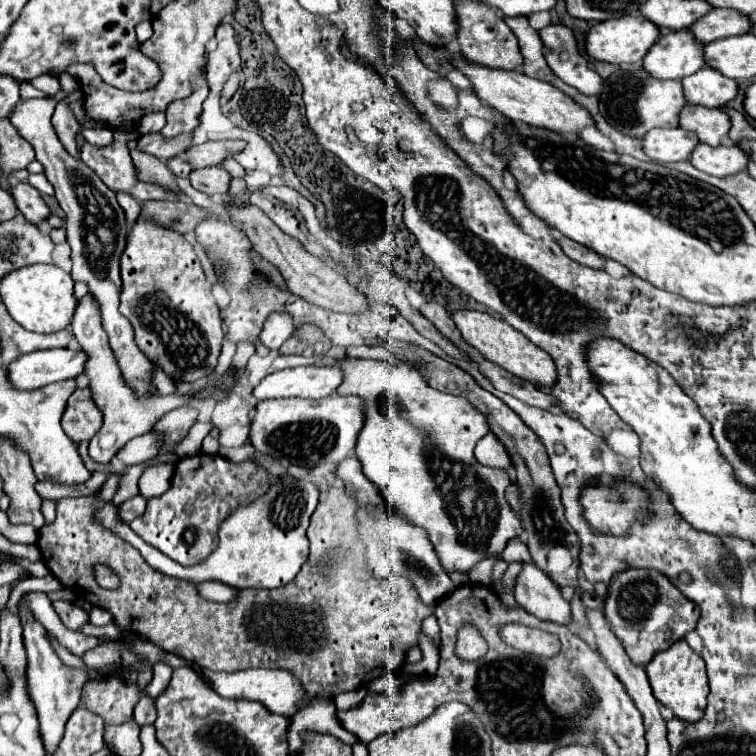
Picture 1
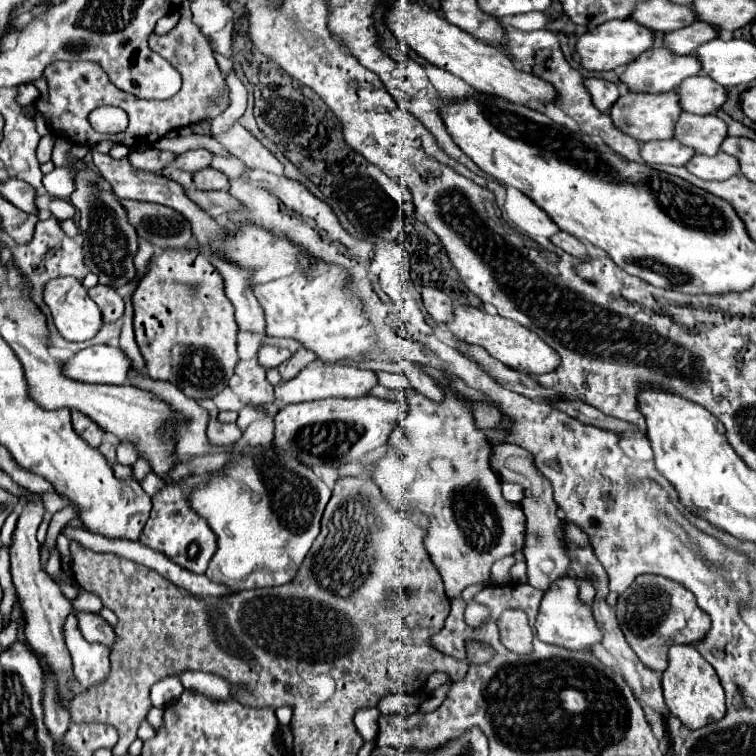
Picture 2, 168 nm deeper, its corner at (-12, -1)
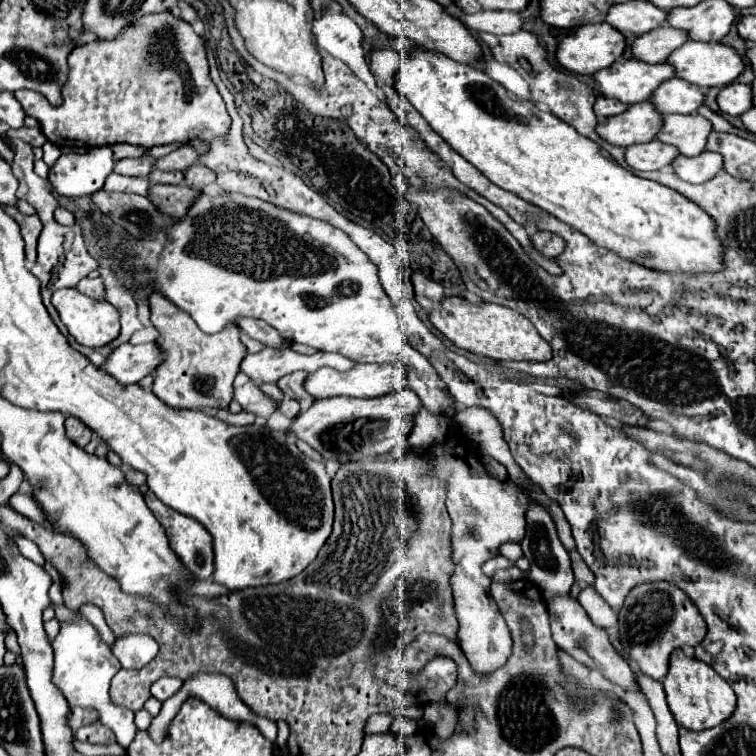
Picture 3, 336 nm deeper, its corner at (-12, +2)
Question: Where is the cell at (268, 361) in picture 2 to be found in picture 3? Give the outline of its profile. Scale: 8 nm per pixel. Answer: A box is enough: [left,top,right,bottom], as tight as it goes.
[240,348,356,382]

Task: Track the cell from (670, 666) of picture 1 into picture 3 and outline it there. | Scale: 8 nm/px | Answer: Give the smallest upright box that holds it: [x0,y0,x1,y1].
[664,648,736,730]

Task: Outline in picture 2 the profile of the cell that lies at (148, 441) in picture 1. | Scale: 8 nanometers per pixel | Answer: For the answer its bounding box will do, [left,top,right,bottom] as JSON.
[116,443,138,465]

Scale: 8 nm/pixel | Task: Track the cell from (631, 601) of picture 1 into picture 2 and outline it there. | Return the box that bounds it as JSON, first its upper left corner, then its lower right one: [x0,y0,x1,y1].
[616,575,710,673]

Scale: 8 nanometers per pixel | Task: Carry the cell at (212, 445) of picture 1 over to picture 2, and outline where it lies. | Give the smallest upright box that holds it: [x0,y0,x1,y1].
[197,399,242,445]

